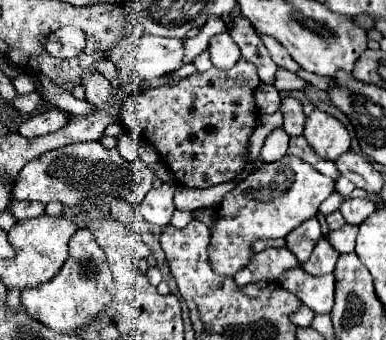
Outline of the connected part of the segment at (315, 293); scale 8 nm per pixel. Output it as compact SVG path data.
M289 268L281 276L281 286L287 292L295 294L305 306L309 306L315 314L331 312L333 308L333 290L335 290L335 276L309 276L301 268Z

